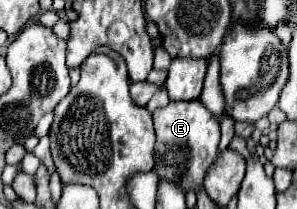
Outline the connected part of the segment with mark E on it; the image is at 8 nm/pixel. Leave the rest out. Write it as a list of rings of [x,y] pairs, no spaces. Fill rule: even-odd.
[[[170,101],[166,107],[160,107],[152,113],[156,143],[154,143],[154,161],[158,171],[166,171],[166,167],[178,165],[180,177],[178,185],[188,191],[200,191],[202,181],[208,169],[214,165],[218,157],[220,143],[220,121],[202,105],[202,101]],[[178,155],[184,155],[180,161]]]

